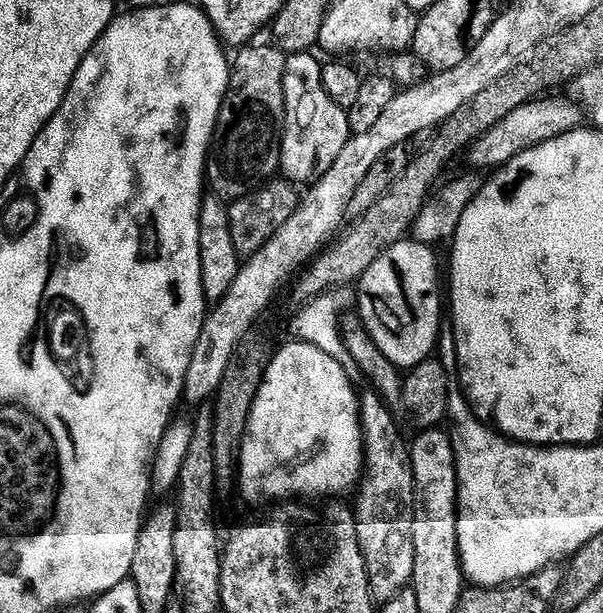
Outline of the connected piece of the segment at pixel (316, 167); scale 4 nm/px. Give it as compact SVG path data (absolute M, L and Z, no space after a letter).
M312 52L291 53L286 56L283 71L285 88L285 127L281 130L281 167L284 180L294 186L305 187L324 176L328 169L339 158L343 147L347 146L351 134L349 131L349 111L339 107L327 93L323 83L322 62L313 58Z

